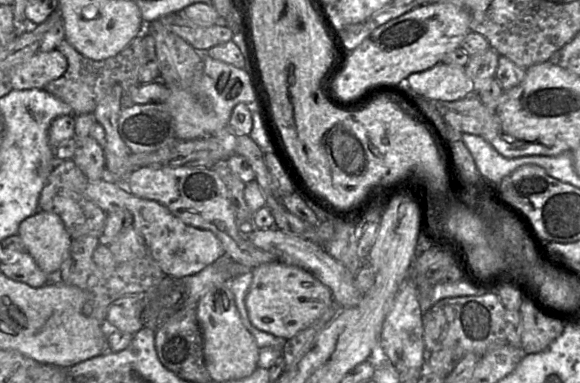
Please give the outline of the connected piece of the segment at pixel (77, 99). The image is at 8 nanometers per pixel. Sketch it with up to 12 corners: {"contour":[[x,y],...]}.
{"contour":[[143,37],[104,60],[57,46],[67,69],[43,90],[76,115],[93,113],[118,83],[126,97],[140,85]]}

